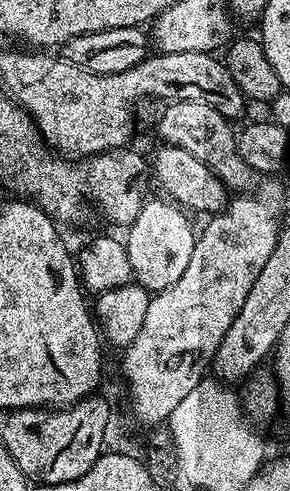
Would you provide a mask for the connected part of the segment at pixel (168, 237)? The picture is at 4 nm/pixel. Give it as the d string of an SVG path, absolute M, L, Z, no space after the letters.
M154 198L144 202L135 221L125 230L125 245L134 281L149 292L169 288L169 284L173 284L184 274L185 268L189 268L189 256L193 256L197 237L197 230L187 223L188 211L170 200Z

